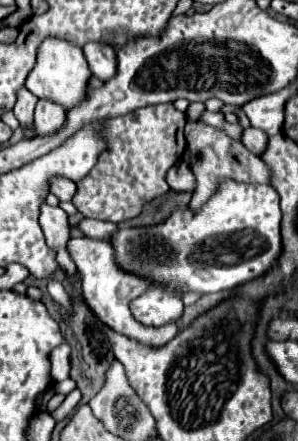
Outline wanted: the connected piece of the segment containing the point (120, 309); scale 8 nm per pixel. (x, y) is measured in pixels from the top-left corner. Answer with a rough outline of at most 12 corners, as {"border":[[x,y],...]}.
{"border":[[109,242],[67,248],[85,302],[111,330],[161,348],[175,328],[145,326],[129,302],[153,284],[115,262]]}

